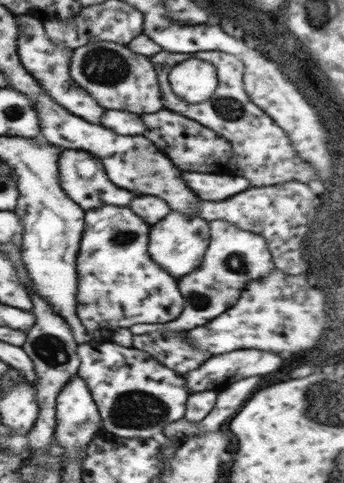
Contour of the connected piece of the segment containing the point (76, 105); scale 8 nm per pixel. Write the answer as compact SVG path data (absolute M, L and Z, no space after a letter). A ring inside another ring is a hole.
M15 15L15 21L19 28L17 40L17 53L24 68L38 81L38 84L48 93L48 96L68 112L90 121L92 124L100 124L105 108L88 94L70 76L70 61L73 49L62 48L46 38L45 28L41 20L30 18L28 15Z

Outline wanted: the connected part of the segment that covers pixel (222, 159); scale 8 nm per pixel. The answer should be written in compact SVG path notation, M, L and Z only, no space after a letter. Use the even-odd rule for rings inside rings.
M166 109L148 114L143 113L141 119L147 127L143 136L148 138L161 152L166 154L167 158L170 158L172 163L183 171L220 175L234 172L232 145L207 126Z

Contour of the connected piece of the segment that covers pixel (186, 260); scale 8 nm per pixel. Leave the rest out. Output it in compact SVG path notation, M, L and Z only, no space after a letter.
M170 211L158 224L151 225L148 252L150 258L170 276L179 279L196 270L202 262L210 241L209 221L196 215L184 216Z

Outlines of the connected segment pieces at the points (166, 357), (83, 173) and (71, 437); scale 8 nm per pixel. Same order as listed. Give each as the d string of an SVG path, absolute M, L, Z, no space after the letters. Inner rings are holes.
M154 332L148 336L134 336L134 348L144 350L160 364L166 364L168 368L174 368L182 374L198 368L210 358L194 350L194 346L186 340L186 332Z
M64 149L64 152L60 154L58 166L61 188L85 211L108 204L128 207L132 198L137 195L136 192L134 192L134 194L128 194L126 190L114 186L114 184L108 180L108 176L106 176L106 172L104 172L104 168L102 168L102 162L88 152L76 149Z
M77 374L58 393L55 407L57 425L54 436L59 445L65 450L66 464L74 462L77 458L84 459L87 455L89 442L101 431L101 416L86 383Z

